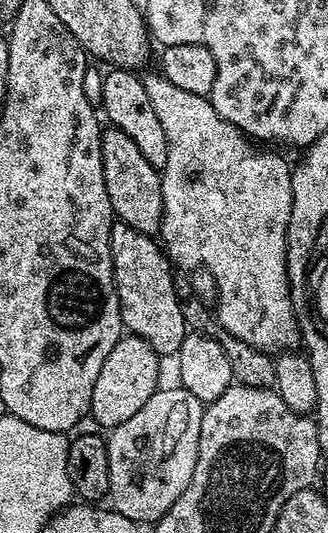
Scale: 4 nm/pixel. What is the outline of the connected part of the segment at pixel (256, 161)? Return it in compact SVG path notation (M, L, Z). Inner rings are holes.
M145 70L140 73L143 82L143 90L147 90L147 98L151 98L151 106L155 115L159 117L159 123L163 125L163 134L167 134L167 162L161 172L161 189L163 190L163 218L161 219L160 243L163 251L174 265L180 266L184 260L190 260L193 266L200 266L214 276L217 283L217 295L219 299L215 304L215 319L224 328L231 330L235 338L247 342L251 347L261 352L270 354L280 353L282 350L293 350L299 344L299 329L297 315L293 313L293 303L289 297L289 279L285 273L285 255L287 254L287 218L291 218L291 164L288 164L281 156L273 152L264 152L264 147L258 146L250 137L246 136L240 128L227 122L215 110L215 106L206 97L199 94L190 94L187 90L179 90L160 71Z

